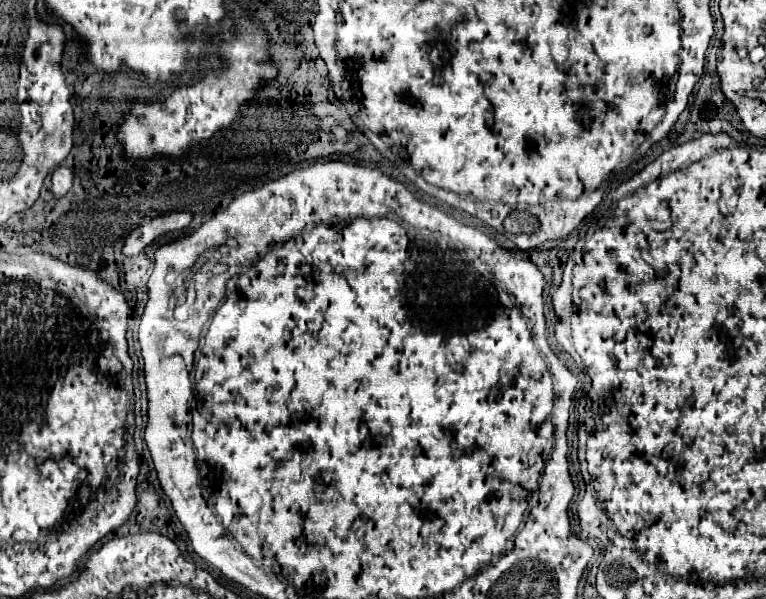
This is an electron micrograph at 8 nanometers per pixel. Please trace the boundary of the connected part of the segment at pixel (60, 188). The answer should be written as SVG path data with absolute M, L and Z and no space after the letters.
M60 166L54 170L52 174L52 186L50 190L56 194L56 196L64 196L70 186L72 186L72 180L74 180L74 172L68 168L68 166Z

